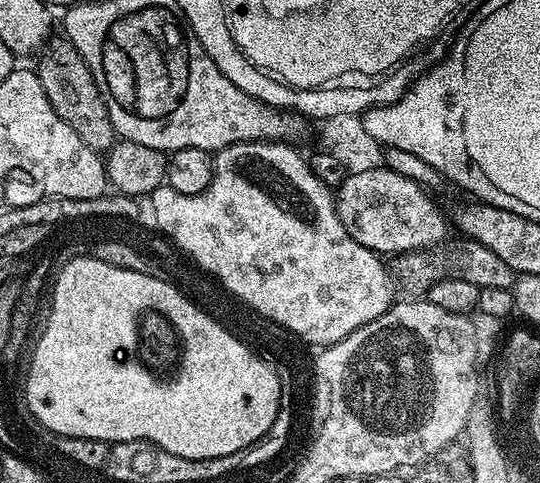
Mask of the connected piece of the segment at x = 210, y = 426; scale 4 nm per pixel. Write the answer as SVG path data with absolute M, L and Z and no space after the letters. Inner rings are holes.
M76 258L72 260L71 269L65 269L64 283L58 284L58 294L54 305L54 314L50 317L49 329L46 330L46 336L40 344L39 357L34 357L32 370L32 404L34 404L34 413L39 413L44 421L47 421L54 429L63 429L63 431L72 431L76 435L84 435L84 439L96 439L113 443L116 441L148 441L151 445L158 446L159 449L168 451L172 455L180 455L182 459L212 459L213 457L223 457L224 455L232 455L232 451L240 451L246 449L252 443L256 443L268 431L268 427L272 427L272 423L276 419L278 408L281 407L281 383L278 378L277 371L271 362L265 357L257 357L255 350L250 345L241 341L238 337L231 339L226 337L226 333L222 333L222 328L214 322L209 315L194 304L178 289L177 285L171 285L166 281L154 277L149 272L134 273L127 272L124 267L113 266L112 263L102 262L98 258Z

